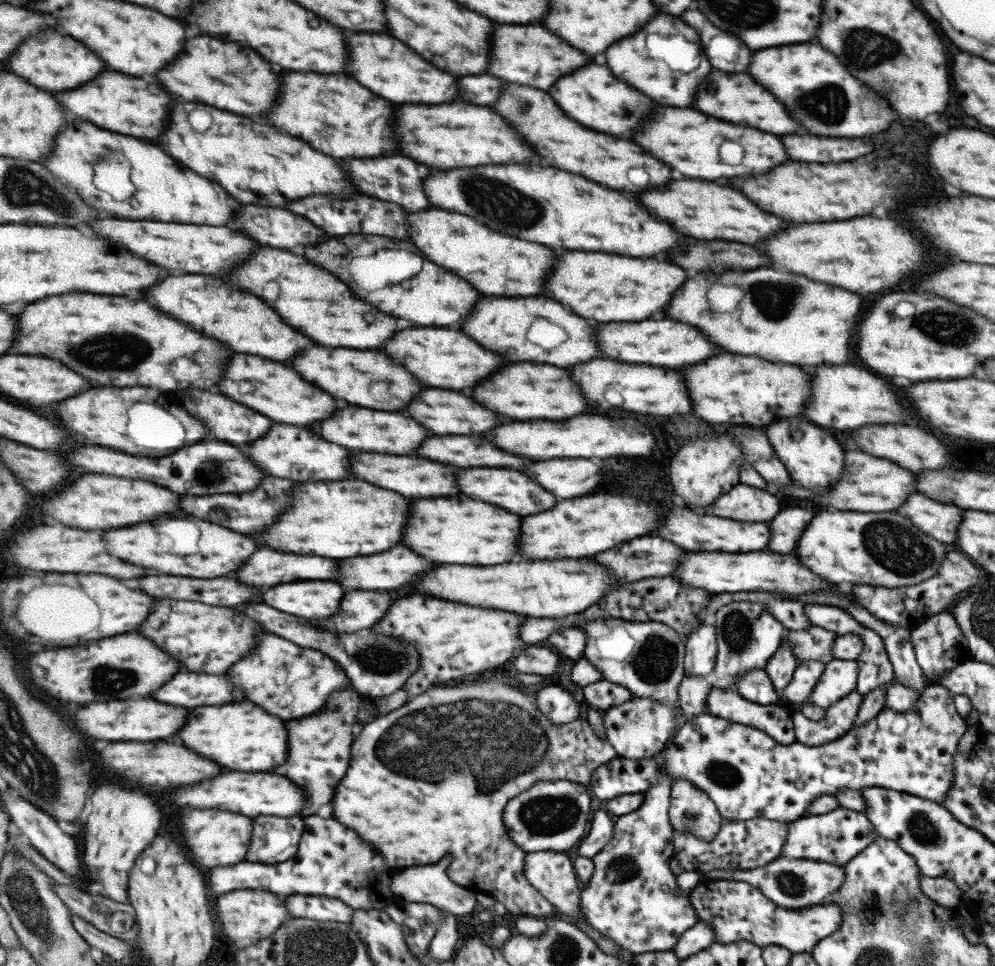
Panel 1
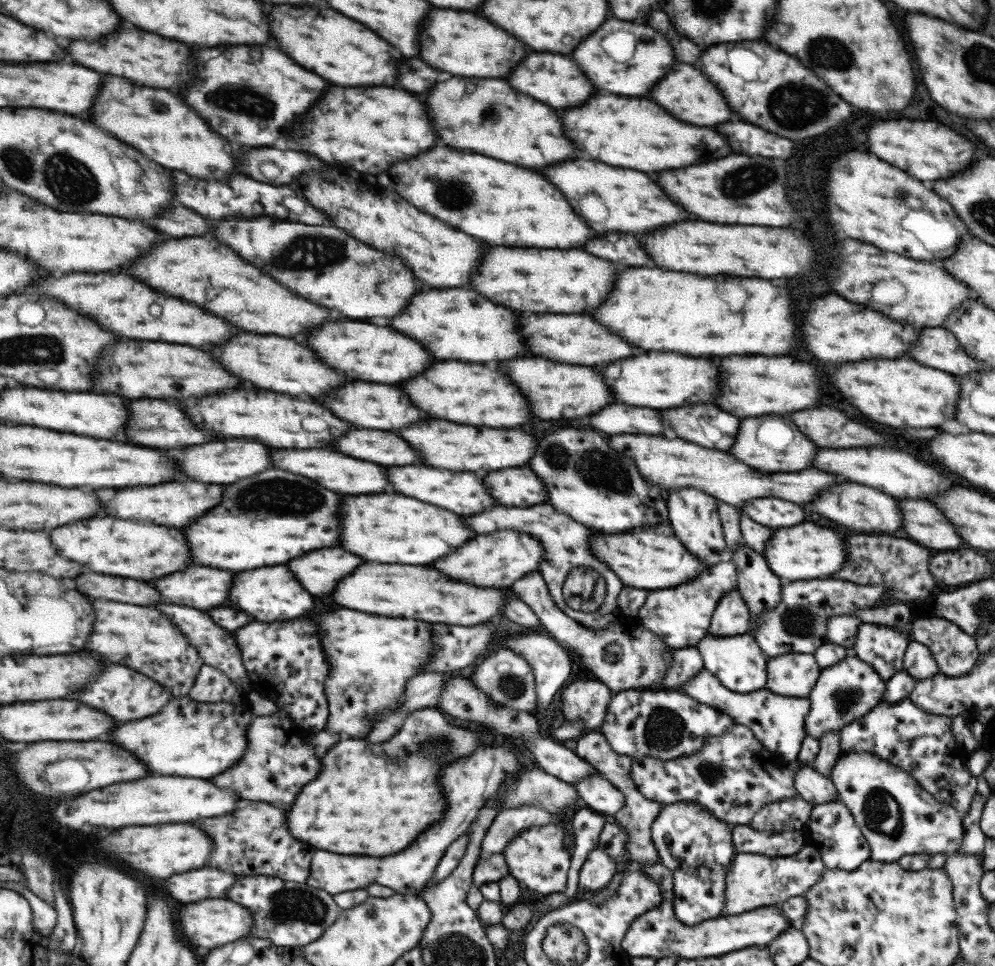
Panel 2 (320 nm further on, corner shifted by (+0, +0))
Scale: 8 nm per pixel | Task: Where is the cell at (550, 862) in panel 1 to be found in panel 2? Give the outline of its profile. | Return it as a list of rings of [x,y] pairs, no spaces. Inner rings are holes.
[[[559,823],[530,826],[525,830],[520,830],[519,834],[516,834],[509,842],[506,842],[505,848],[501,853],[506,862],[508,874],[515,880],[518,880],[518,882],[523,882],[533,894],[545,896],[565,890],[570,854],[563,847],[563,831]]]

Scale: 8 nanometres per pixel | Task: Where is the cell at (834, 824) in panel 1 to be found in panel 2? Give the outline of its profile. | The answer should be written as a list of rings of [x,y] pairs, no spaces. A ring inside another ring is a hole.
[[[839,800],[813,805],[803,829],[809,843],[812,843],[819,851],[820,859],[827,869],[851,870],[870,858],[870,850],[865,837],[852,819],[851,813]]]

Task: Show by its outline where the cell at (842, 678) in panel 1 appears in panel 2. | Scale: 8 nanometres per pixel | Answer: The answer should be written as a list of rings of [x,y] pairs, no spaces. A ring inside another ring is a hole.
[[[849,653],[843,660],[820,670],[819,676],[806,696],[809,708],[804,720],[806,736],[818,739],[828,730],[837,730],[851,724],[867,714],[874,706],[883,702],[884,681],[873,667]]]

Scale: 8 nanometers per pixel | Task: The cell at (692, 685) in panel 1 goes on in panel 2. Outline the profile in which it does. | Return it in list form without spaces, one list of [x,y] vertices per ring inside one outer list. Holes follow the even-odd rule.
[[[696,647],[670,650],[670,663],[662,676],[661,684],[666,690],[678,690],[681,683],[699,674],[703,669],[702,658]]]

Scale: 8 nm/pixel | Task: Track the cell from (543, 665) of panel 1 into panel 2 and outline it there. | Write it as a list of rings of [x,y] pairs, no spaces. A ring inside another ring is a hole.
[[[497,649],[496,652],[483,656],[468,672],[472,685],[483,692],[484,696],[492,700],[496,706],[504,706],[509,710],[534,714],[537,695],[534,689],[534,678],[531,667],[525,659],[509,649]]]

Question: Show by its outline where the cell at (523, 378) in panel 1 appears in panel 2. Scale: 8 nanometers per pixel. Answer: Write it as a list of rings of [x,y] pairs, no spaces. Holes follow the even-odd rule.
[[[453,360],[433,362],[427,370],[423,370],[423,374],[419,374],[419,378],[409,378],[397,386],[403,386],[411,402],[431,418],[489,428],[511,428],[529,420],[529,408],[519,390],[503,374],[481,364]]]

